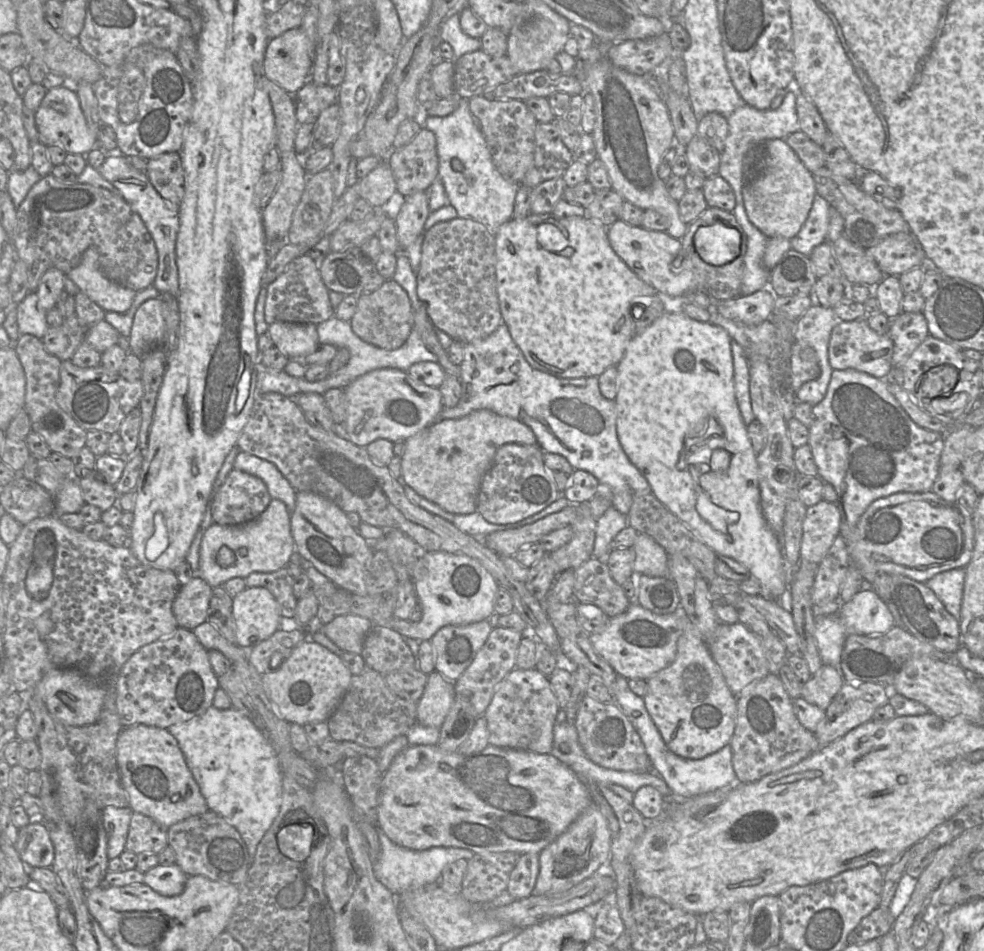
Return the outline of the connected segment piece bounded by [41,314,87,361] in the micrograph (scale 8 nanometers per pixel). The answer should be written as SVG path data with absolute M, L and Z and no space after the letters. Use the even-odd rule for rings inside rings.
M76 314L65 318L62 325L52 327L48 325L44 337L41 339L45 349L61 361L70 360L83 341L85 328Z

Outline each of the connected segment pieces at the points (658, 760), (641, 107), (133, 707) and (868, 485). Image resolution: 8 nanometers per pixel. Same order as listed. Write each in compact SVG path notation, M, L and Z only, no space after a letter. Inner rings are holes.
M618 674L614 683L614 702L638 733L651 761L652 771L665 781L672 793L692 798L739 783L733 769L729 745L699 760L684 759L671 752L648 714L643 698L634 694L628 686L628 680Z
M601 48L602 56L600 59L598 59L595 63L590 63L588 65L588 70L586 72L586 78L585 78L585 92L589 92L593 99L595 104L595 110L596 110L596 120L595 125L593 128L593 131L591 133L591 137L593 139L596 152L597 152L597 159L603 162L605 165L608 175L610 177L611 183L612 183L612 189L615 190L617 193L619 193L624 200L634 204L635 206L641 208L642 210L646 209L652 209L656 210L659 213L665 215L670 220L670 226L668 230L666 231L667 234L670 236L681 240L683 236L685 235L687 231L687 225L684 223L681 219L679 208L678 208L678 202L676 202L668 193L665 182L659 177L658 175L658 169L660 162L662 160L663 155L666 153L666 151L672 147L674 144L674 129L670 120L668 109L659 93L659 91L654 87L654 84L652 83L652 78L639 76L636 74L632 74L622 68L614 66L605 56L605 52L603 52Z
M178 627L172 634L146 644L125 662L117 680L117 710L121 724L167 729L203 714L213 705L219 687L208 650L190 629Z
M855 369L833 370L824 399L813 406L813 416L808 445L818 468L818 476L836 491L836 505L841 514L840 535L848 545L854 541L861 516L875 500L894 493L931 490L940 472L945 435L917 425L890 392L887 380Z

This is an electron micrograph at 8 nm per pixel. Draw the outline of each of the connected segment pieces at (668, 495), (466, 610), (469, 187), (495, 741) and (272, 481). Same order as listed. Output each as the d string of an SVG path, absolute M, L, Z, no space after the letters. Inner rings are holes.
M682 311L664 312L646 331L639 336L634 336L627 347L623 359L616 365L618 368L618 392L615 399L617 434L625 454L646 478L653 495L718 556L732 558L744 565L749 570L751 577L756 578L760 582L769 599L778 599L788 592L789 585L792 582L792 575L788 573L788 568L784 565L781 544L768 526L761 511L758 454L756 454L752 447L747 426L744 424L736 400L731 341L731 337L724 328L710 322L693 320ZM708 418L714 418L717 421L723 429L723 434L721 436L711 435L704 440L693 440L697 437L693 435L693 432L710 430L709 425L704 424Z
M445 551L422 552L422 555L413 564L412 579L418 601L422 605L421 620L413 623L410 620L392 617L385 624L373 626L384 626L398 632L404 638L413 638L417 641L422 641L430 640L443 626L467 625L488 619L494 613L493 605L499 587L492 575L477 560L469 556Z
M461 97L456 110L447 116L422 117L422 126L436 136L439 177L448 203L456 209L459 217L477 220L496 235L500 226L513 218L515 196L521 184L506 179L496 169L479 129L479 120L471 113L469 100ZM453 158L461 159L462 171L452 168Z
M514 668L497 687L487 707L485 719L489 732L489 745L550 754L553 745L553 727L559 710L558 701L548 677L536 668Z
M240 451L234 460L233 467L262 479L268 488L270 496L273 499L283 501L289 513L292 514L294 512L297 491L275 464L255 455Z

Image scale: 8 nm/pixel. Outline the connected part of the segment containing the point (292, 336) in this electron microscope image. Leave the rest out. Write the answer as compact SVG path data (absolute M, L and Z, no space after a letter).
M275 322L268 325L274 346L293 359L303 359L318 345L318 332L312 323Z

